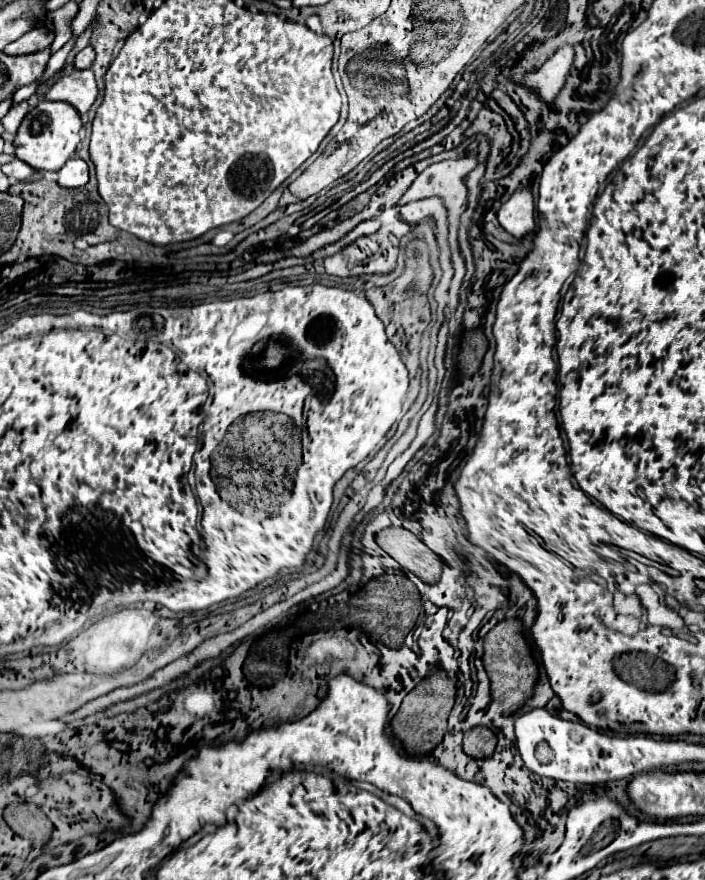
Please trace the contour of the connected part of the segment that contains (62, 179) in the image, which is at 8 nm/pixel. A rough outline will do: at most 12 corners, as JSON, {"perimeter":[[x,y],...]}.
{"perimeter":[[80,157],[66,161],[58,171],[60,187],[84,187],[88,165]]}

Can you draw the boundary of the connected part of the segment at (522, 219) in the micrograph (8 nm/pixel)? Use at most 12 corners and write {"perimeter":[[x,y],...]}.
{"perimeter":[[520,187],[498,211],[516,239],[534,229],[534,198]]}

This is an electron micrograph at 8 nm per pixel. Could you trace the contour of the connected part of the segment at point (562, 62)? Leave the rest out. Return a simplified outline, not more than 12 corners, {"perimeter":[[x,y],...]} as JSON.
{"perimeter":[[564,45],[540,69],[512,81],[550,105],[566,85],[574,63]]}

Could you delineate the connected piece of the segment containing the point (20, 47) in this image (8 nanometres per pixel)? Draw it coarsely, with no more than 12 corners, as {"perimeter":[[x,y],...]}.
{"perimeter":[[32,29],[6,45],[8,55],[30,55],[50,47],[54,33]]}

